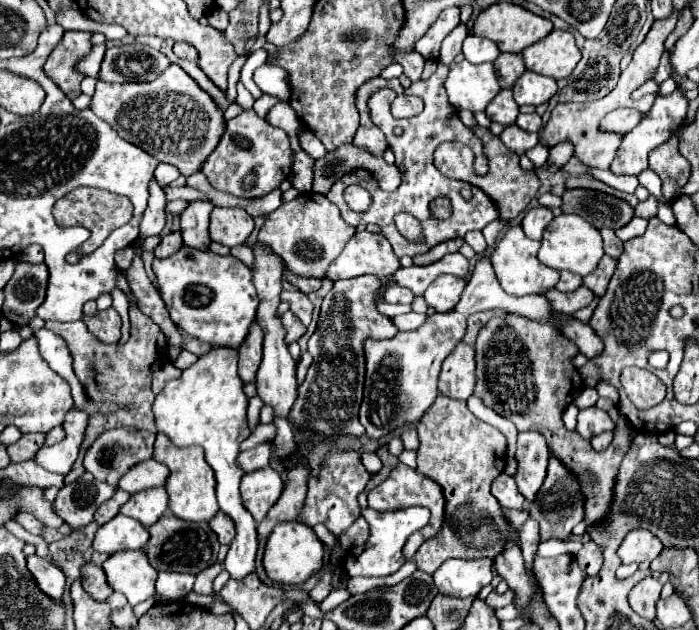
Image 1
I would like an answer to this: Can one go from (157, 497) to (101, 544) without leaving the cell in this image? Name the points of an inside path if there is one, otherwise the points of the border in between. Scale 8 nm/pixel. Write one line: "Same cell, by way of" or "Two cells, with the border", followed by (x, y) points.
Two cells, with the border (120, 513), (124, 514), (124, 516), (134, 518), (134, 520), (138, 520), (138, 522), (140, 522), (142, 526), (145, 526), (147, 529), (149, 529)

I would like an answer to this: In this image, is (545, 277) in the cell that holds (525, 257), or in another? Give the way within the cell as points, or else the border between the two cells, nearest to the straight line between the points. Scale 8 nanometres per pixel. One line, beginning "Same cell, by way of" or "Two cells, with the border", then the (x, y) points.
Same cell, by way of (533, 269)

